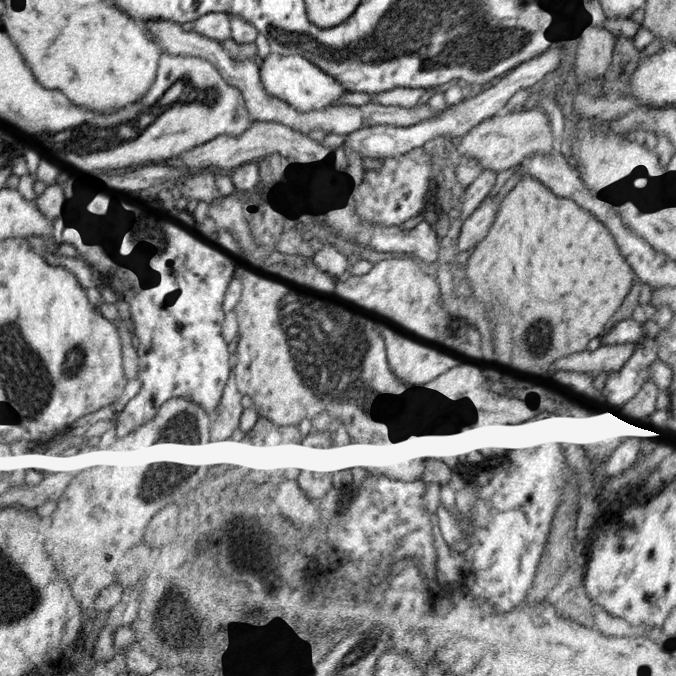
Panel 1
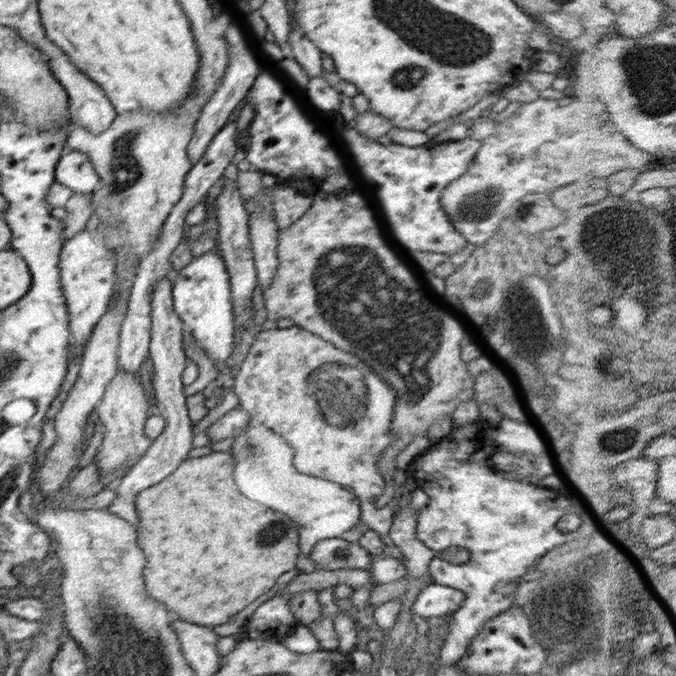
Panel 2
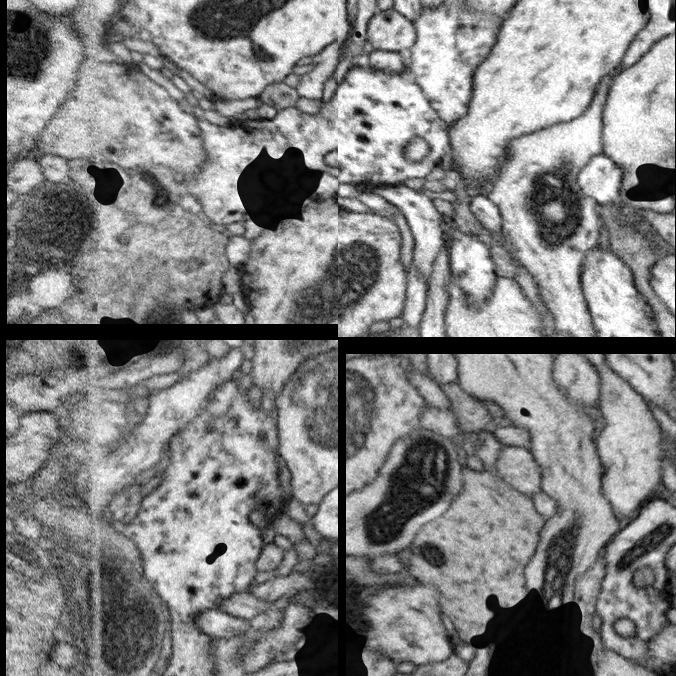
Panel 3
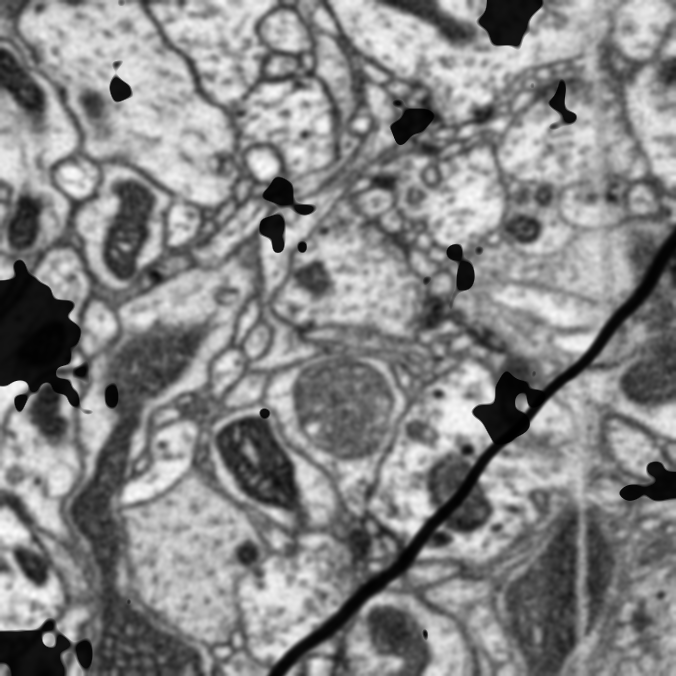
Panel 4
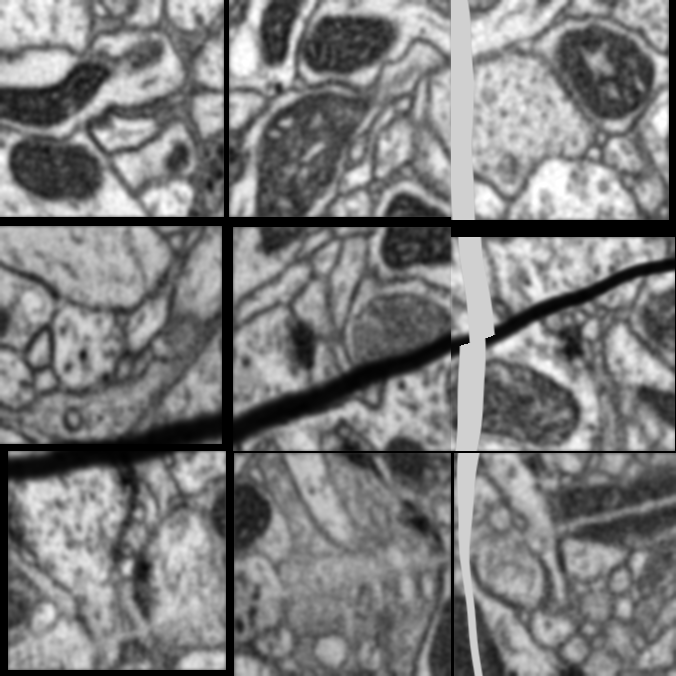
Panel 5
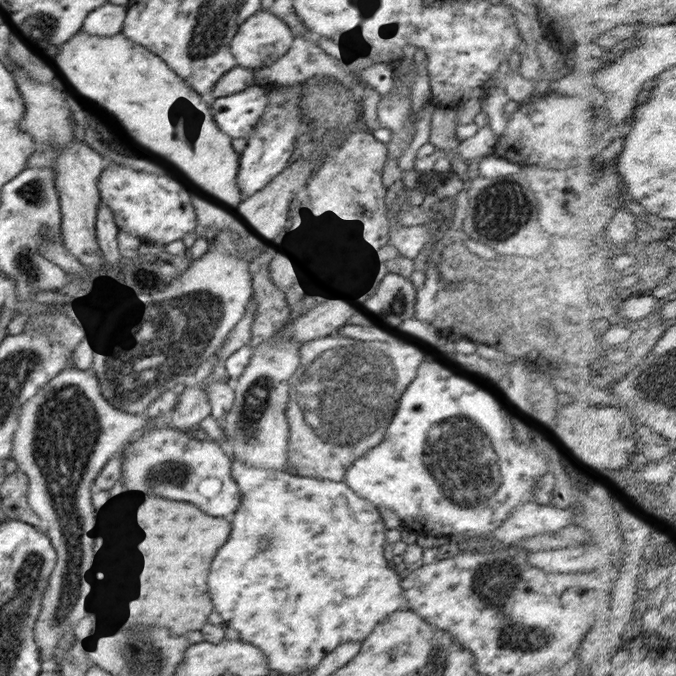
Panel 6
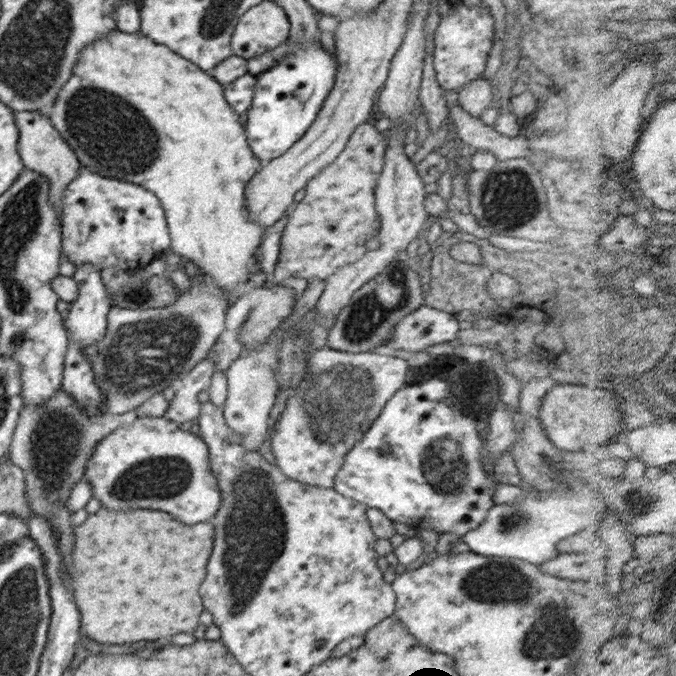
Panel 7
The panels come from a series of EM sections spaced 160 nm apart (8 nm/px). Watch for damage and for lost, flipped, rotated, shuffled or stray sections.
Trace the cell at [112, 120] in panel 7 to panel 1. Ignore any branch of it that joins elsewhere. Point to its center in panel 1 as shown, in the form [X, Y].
[62, 19]

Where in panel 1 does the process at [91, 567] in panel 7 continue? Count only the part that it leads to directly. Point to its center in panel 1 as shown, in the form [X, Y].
[550, 265]

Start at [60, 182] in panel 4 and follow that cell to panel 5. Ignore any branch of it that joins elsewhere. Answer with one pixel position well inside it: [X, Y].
[117, 133]

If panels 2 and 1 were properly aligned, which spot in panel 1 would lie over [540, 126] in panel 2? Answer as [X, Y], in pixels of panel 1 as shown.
[85, 499]

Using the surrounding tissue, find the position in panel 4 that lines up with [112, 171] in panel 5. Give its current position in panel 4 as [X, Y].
[121, 175]

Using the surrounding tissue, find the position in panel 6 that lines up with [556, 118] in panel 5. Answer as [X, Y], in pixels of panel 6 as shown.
[177, 595]

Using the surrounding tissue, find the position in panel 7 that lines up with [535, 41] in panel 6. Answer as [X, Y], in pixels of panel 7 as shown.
[541, 34]

